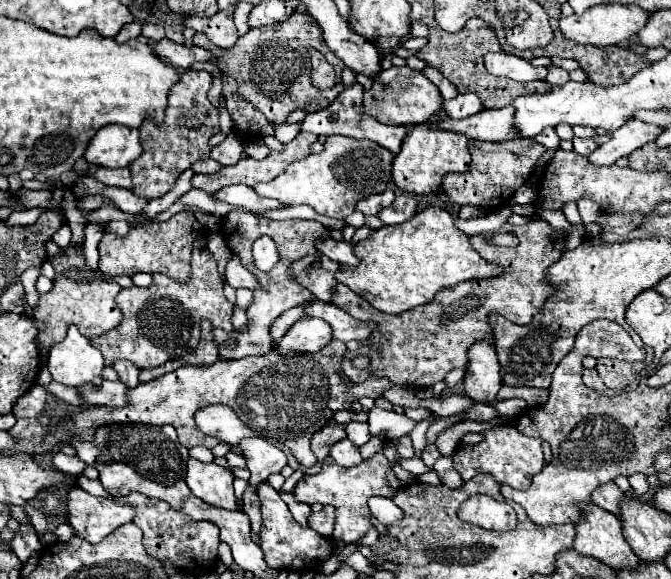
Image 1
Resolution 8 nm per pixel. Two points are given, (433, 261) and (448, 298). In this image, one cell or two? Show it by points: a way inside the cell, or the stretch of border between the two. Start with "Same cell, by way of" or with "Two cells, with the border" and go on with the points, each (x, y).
Two cells, with the border (396, 314), (419, 305), (431, 303), (439, 294), (439, 291), (450, 289), (459, 283), (498, 276)

